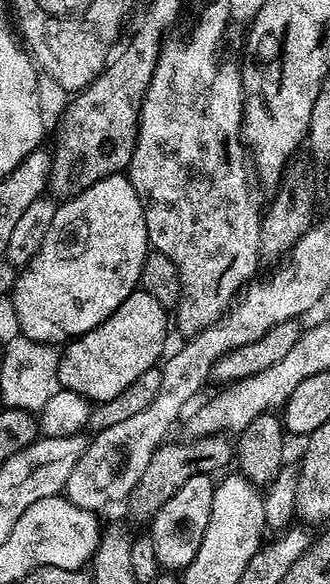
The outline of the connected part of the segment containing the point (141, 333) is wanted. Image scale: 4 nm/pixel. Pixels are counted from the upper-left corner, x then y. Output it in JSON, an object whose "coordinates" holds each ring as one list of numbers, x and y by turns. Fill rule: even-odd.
{"coordinates":[[141,289,132,292,124,301,124,305,120,305,116,313,112,313,110,319,105,319,103,323,96,325,96,329,65,344,66,352,63,350,58,357,61,390,80,393,80,397,84,397,94,405,112,401,112,397,120,397,120,393,124,393,124,389,128,389,128,385,132,385,132,381,136,381,140,373,148,373,159,366,167,350,165,349,166,315,168,315,167,308,162,307,160,301,156,301,156,297]]}

